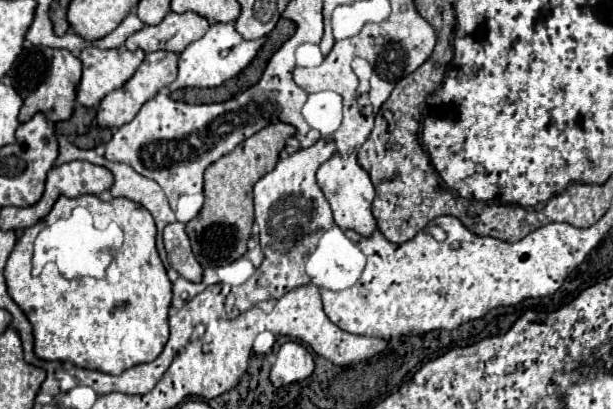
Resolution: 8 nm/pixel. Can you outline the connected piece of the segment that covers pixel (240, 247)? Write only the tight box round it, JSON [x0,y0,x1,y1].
[187,123,295,267]

